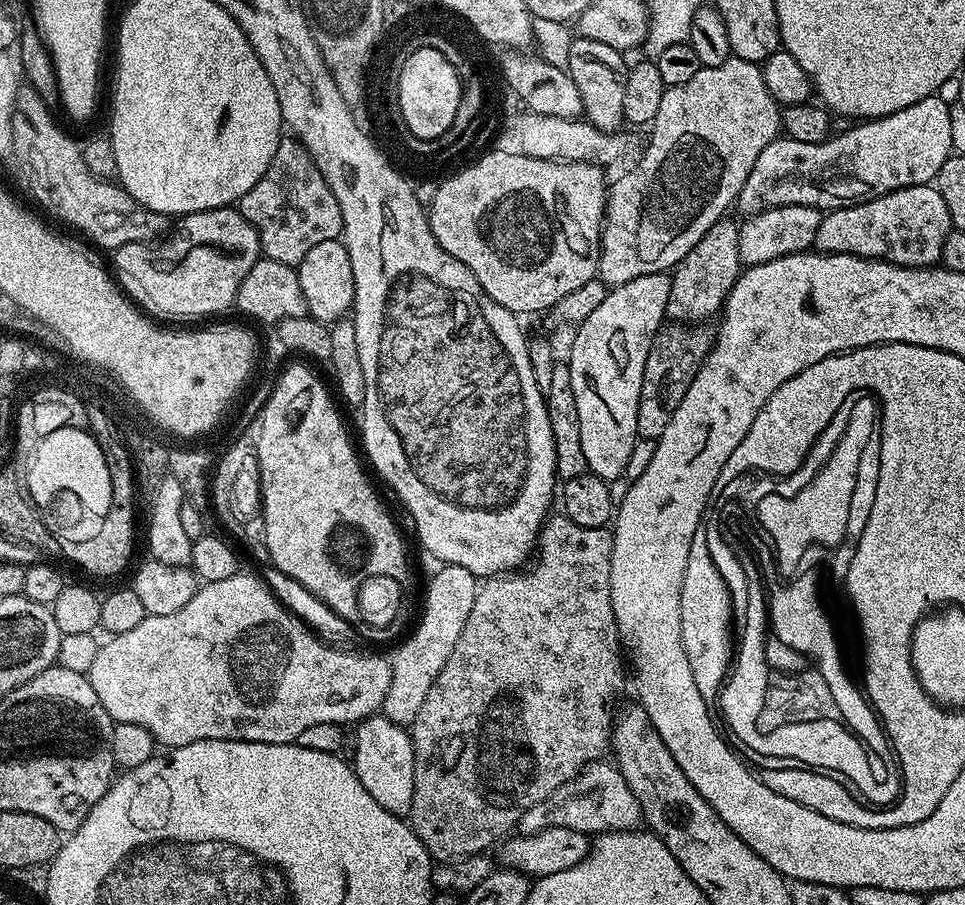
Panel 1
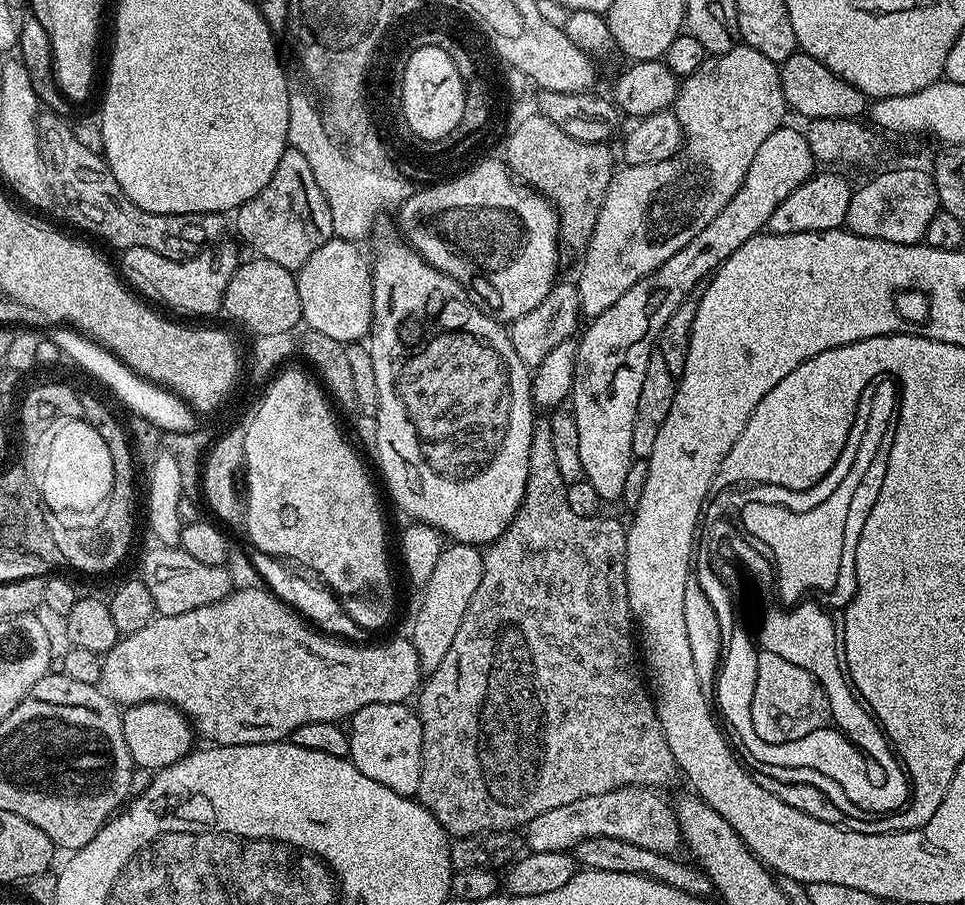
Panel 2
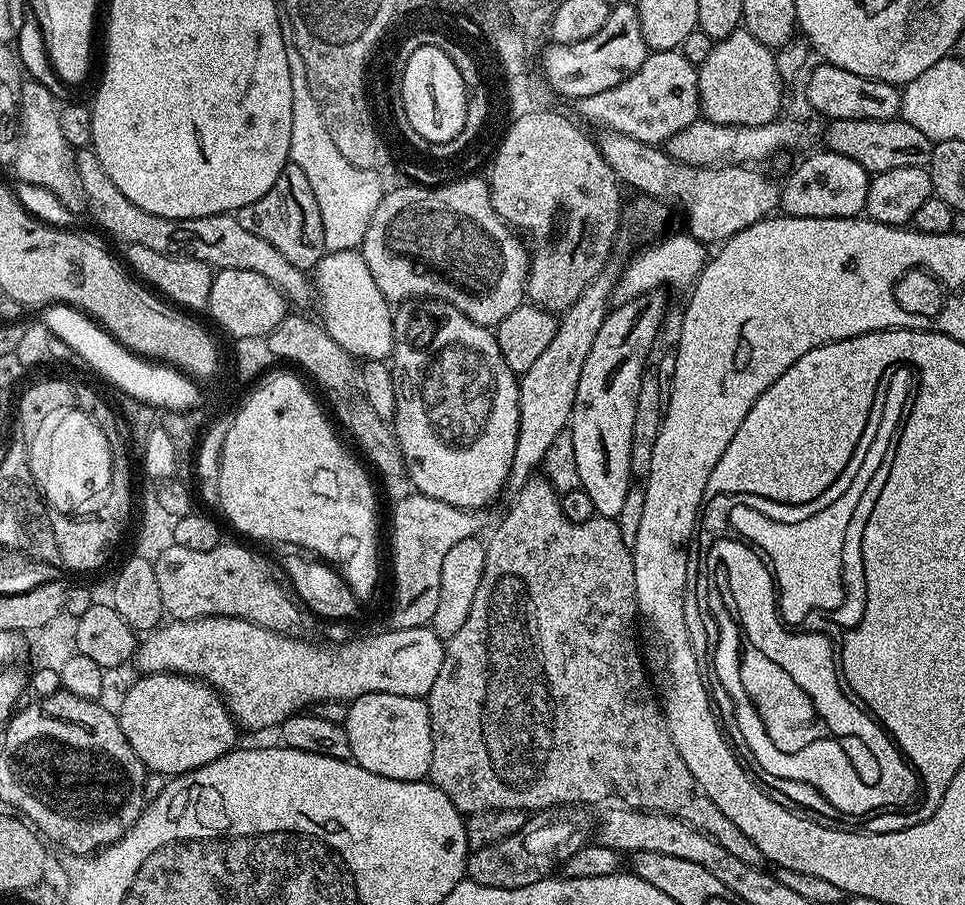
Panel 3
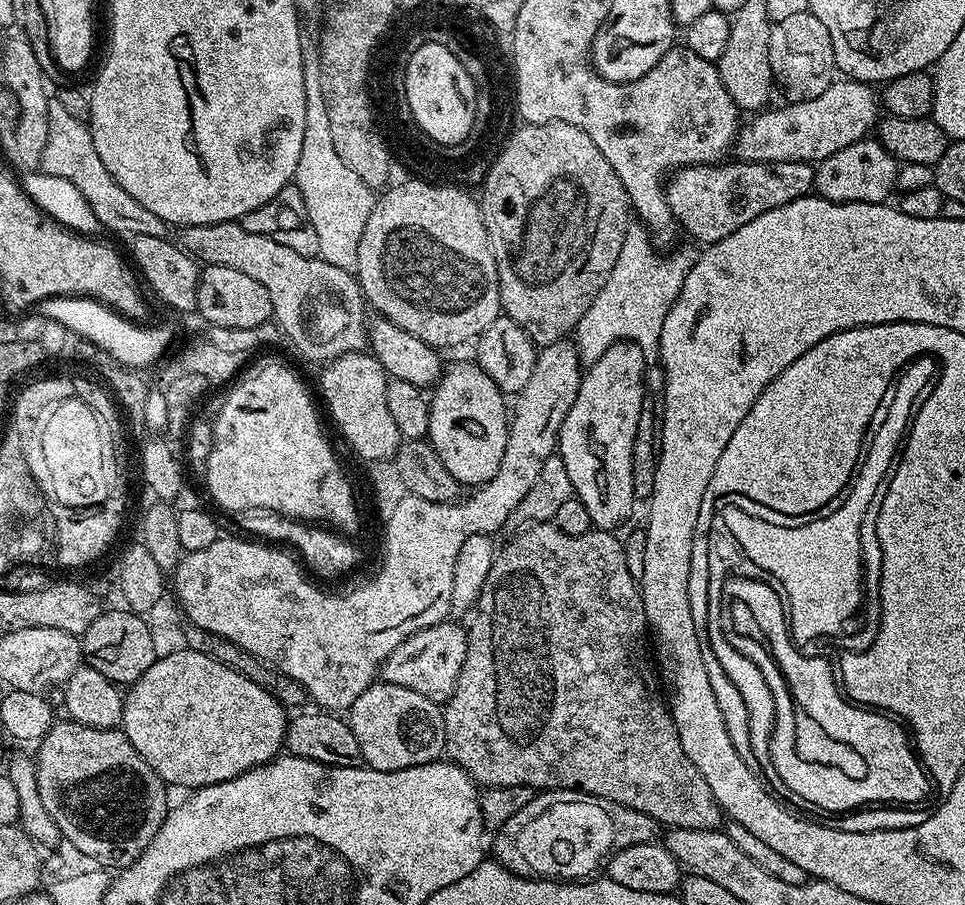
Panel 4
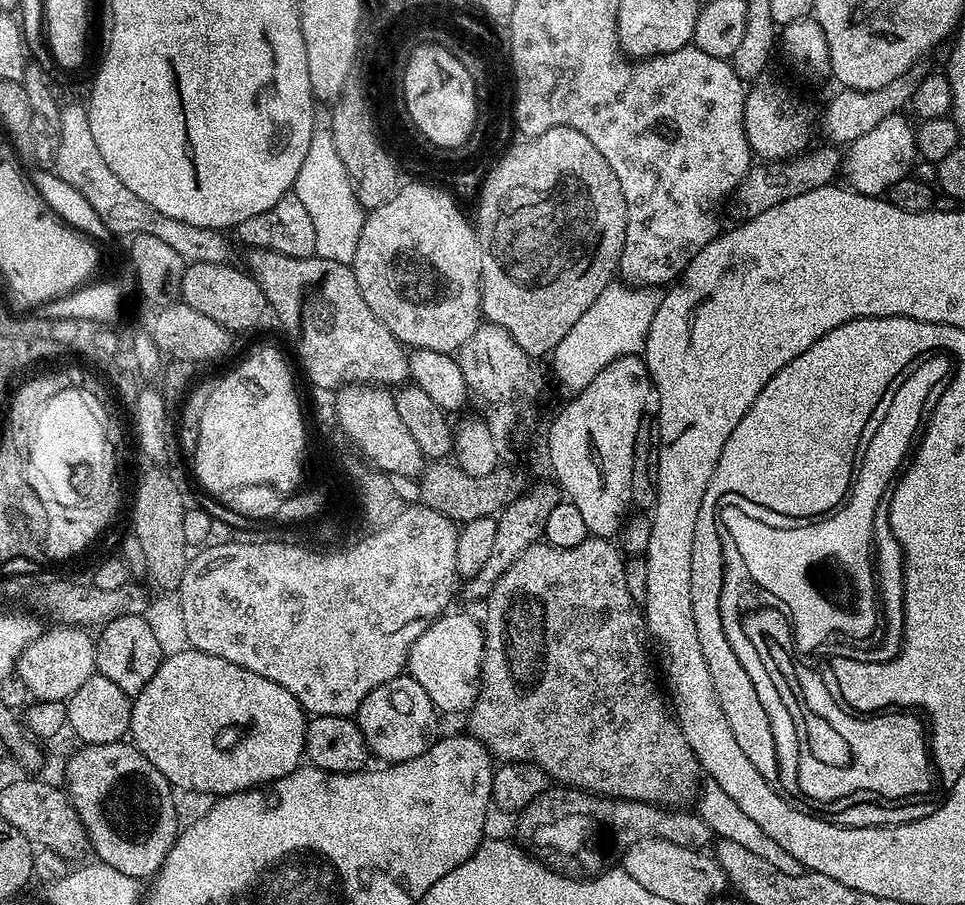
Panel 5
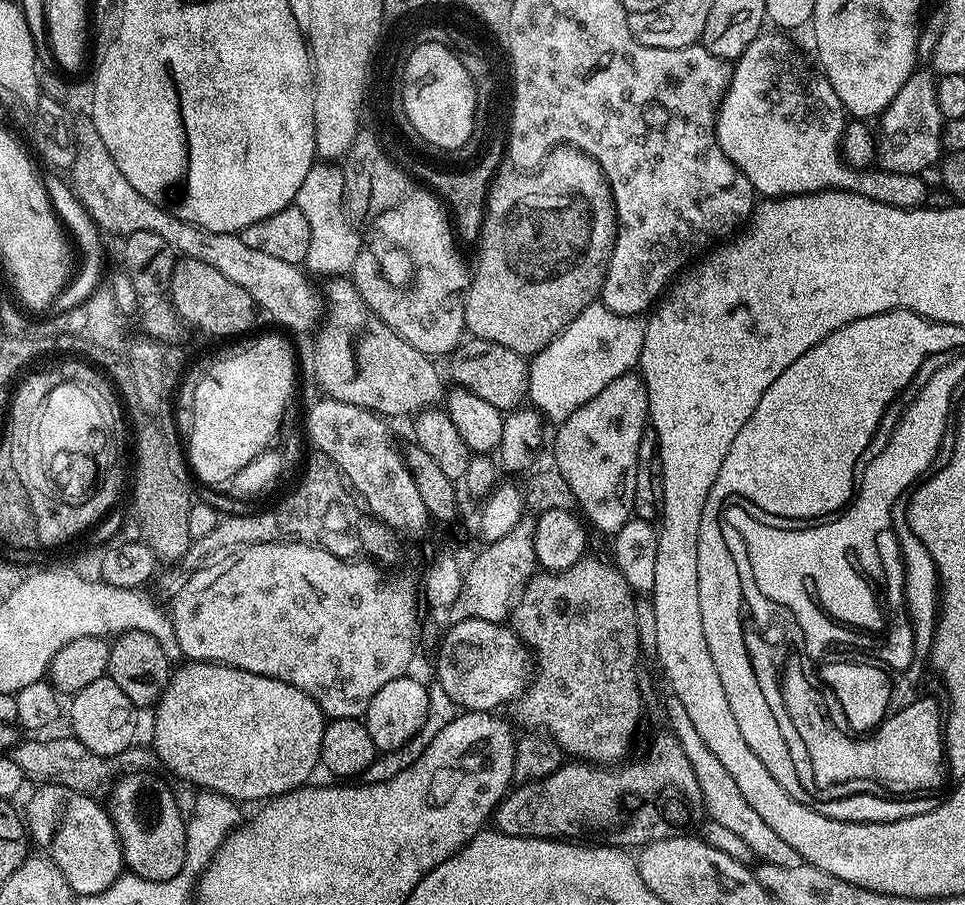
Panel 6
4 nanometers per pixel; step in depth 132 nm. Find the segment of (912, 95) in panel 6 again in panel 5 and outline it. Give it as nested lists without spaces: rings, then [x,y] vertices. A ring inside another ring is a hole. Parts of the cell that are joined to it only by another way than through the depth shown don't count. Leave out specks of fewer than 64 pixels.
[[[897,114],[878,122],[874,130],[847,145],[842,160],[842,180],[844,176],[843,183],[858,194],[883,197],[898,181],[909,179],[917,163],[916,128],[908,125],[904,114]]]

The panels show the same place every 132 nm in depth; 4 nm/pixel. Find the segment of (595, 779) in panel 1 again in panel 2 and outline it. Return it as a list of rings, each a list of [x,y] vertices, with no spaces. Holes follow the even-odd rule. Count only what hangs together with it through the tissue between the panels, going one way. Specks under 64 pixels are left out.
[[[615,788],[606,794],[570,802],[570,806],[554,806],[554,810],[538,814],[538,818],[524,825],[522,840],[528,852],[567,852],[584,840],[605,836],[671,856],[682,848],[680,827],[673,805],[660,796],[663,795],[651,788]]]

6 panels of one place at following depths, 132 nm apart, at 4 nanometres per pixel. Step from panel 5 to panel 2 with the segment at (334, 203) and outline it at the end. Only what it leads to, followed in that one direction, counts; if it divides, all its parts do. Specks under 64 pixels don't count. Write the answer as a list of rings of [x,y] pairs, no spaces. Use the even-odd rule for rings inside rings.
[[[289,91],[288,101],[290,102],[288,147],[298,150],[298,154],[306,154],[306,162],[310,162],[310,170],[318,182],[318,190],[322,190],[330,206],[333,237],[353,242],[363,241],[362,238],[371,230],[376,215],[390,206],[398,208],[408,201],[415,192],[415,183],[409,178],[394,174],[386,176],[383,171],[356,166],[342,148],[332,142],[326,134],[318,110],[315,108],[315,102],[307,91]]]

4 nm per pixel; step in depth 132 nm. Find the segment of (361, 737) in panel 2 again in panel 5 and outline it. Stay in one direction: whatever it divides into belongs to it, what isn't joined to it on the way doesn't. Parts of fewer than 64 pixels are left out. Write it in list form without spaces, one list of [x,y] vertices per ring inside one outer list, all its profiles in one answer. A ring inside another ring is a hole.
[[[401,674],[370,690],[354,719],[362,730],[369,753],[391,766],[410,758],[418,758],[418,754],[422,754],[434,743],[432,731],[436,728],[436,716],[438,709],[430,702],[426,690],[422,690],[422,686],[418,686],[412,676]]]

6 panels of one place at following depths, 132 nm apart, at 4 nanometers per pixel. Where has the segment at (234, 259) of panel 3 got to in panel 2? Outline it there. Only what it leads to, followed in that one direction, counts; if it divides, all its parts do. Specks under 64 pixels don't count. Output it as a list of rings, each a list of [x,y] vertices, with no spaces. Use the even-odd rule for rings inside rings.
[[[42,114],[36,119],[36,133],[38,134],[38,146],[40,157],[44,163],[44,173],[48,179],[48,189],[52,192],[53,201],[62,211],[68,215],[72,224],[101,236],[108,244],[113,244],[116,250],[142,246],[146,250],[154,250],[154,254],[162,254],[167,260],[189,260],[191,256],[197,256],[206,248],[223,241],[225,217],[219,212],[191,212],[190,214],[154,214],[144,212],[118,186],[114,174],[108,169],[108,162],[99,152],[86,150],[86,146],[78,143],[74,138],[69,121],[67,119]]]

